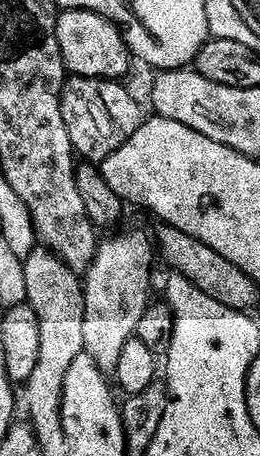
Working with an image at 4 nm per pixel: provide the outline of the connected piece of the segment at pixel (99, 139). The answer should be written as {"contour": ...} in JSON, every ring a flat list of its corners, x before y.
{"contour":[[82,76,66,79,65,89,61,91,61,109,74,153,89,162,100,162,115,154,143,123,143,108,131,98,124,83,115,80,92,80]]}

